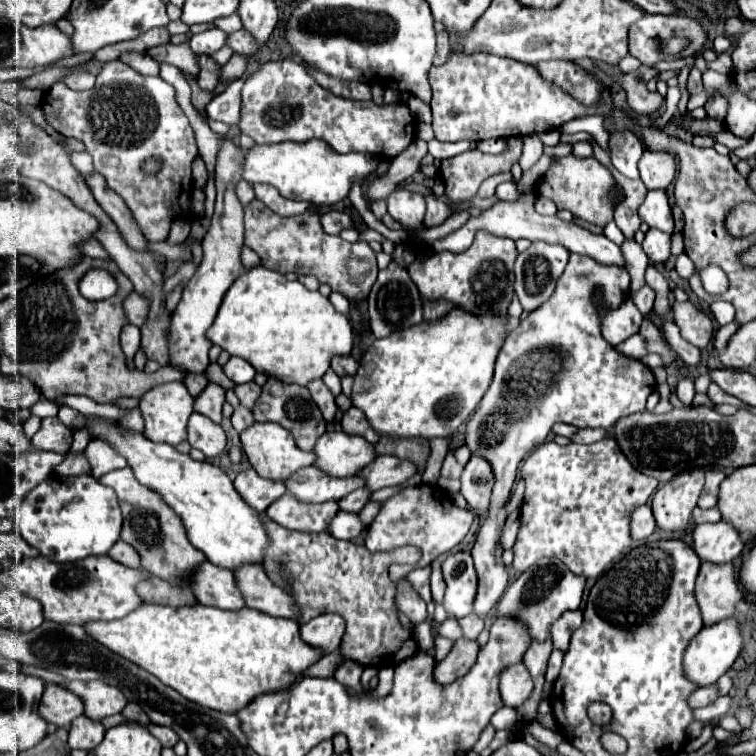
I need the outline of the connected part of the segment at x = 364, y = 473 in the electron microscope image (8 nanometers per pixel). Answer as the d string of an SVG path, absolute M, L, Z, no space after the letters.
M391 455L377 457L373 463L365 465L357 477L365 479L365 489L377 491L383 487L393 487L407 481L411 475L417 473L417 467L411 461L395 459Z

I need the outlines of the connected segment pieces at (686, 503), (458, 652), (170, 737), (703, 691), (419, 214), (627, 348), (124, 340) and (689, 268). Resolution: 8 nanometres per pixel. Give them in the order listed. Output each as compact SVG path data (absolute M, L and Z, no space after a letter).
M695 469L681 473L669 483L661 485L653 495L653 515L661 531L679 533L685 531L691 511L697 505L697 497L705 483L705 471Z
M457 639L453 649L449 651L449 655L435 665L433 679L439 685L449 685L451 681L463 677L473 667L473 663L477 659L477 651L479 651L479 645L475 641Z
M149 723L149 725L147 725L147 729L149 729L149 731L151 731L159 741L161 741L161 745L163 745L163 747L173 747L173 745L179 741L177 733L175 733L173 729L169 729L169 727Z
M717 683L713 687L701 687L697 689L691 697L689 697L689 703L691 707L707 707L707 705L713 705L719 697L719 689L717 689Z
M395 189L387 199L389 215L405 227L423 225L425 215L425 199L419 193L407 189Z
M631 335L627 341L619 343L617 349L619 349L623 355L635 357L635 359L639 359L639 357L643 357L643 355L647 353L647 351L645 351L645 341L643 341L641 335Z
M125 325L121 331L121 347L129 359L133 359L133 355L139 351L139 341L141 341L141 331L135 325Z
M683 253L683 255L679 255L677 257L677 263L675 263L675 271L679 273L679 277L683 277L683 279L689 279L693 273L695 273L695 265L693 265L693 261Z

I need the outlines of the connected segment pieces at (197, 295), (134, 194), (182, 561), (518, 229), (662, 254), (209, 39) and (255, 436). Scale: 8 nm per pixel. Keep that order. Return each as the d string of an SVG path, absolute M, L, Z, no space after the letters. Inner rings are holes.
M225 139L217 155L215 167L215 181L217 181L217 203L215 215L211 219L211 227L201 243L203 247L203 261L197 267L195 275L187 281L183 289L183 297L177 309L171 315L171 325L167 331L167 345L169 345L169 367L183 367L189 373L203 373L209 365L209 349L211 341L205 337L205 331L211 327L217 309L221 305L227 287L241 275L241 259L239 251L243 247L243 205L235 195L235 185L241 181L241 165L243 165L243 149L233 145Z
M115 59L101 67L91 91L71 91L63 83L55 83L45 93L41 109L57 133L85 145L95 169L125 199L147 241L165 241L171 223L189 215L191 163L199 151L191 123L175 99L173 85L161 77L145 77ZM145 157L159 161L157 173L145 173Z
M129 467L115 469L107 475L103 475L99 481L103 485L115 489L115 493L119 497L119 505L123 511L121 539L139 553L141 567L145 571L161 577L163 581L171 583L173 587L183 589L189 583L195 569L201 563L205 563L205 555L189 543L185 525L181 523L179 515L161 499L161 495L157 491L141 485Z
M529 195L529 197L521 197L519 201L515 203L507 203L507 201L499 201L497 205L493 205L491 209L483 211L479 217L471 217L461 229L449 233L447 237L443 239L437 239L433 241L433 253L439 253L439 251L451 251L451 253L463 253L467 247L471 247L477 231L487 231L491 235L497 235L497 237L509 237L509 239L529 239L529 241L547 241L547 243L561 243L563 247L567 247L571 253L579 253L579 255L587 255L587 257L593 257L595 261L599 263L605 263L605 265L625 265L623 261L623 255L621 255L621 249L619 245L615 245L613 241L609 241L605 235L595 235L575 223L567 223L567 221L561 221L559 217L543 217L539 215L535 209L533 209L533 201L535 201L535 195Z
M649 229L645 233L645 241L643 241L643 251L647 253L651 263L665 263L669 259L669 249L671 249L671 235L663 233L663 231L655 231Z
M207 29L207 31L199 33L199 35L193 35L189 45L191 45L193 53L197 53L197 55L211 55L211 53L215 53L215 51L219 51L223 47L225 39L227 39L227 35L223 31Z
M255 421L239 437L241 437L243 451L245 451L251 467L261 477L267 477L267 479L281 479L281 481L285 481L287 475L291 475L297 469L307 467L307 465L311 465L315 461L313 453L307 453L307 451L299 449L295 445L295 441L293 441L293 435L287 429L283 429L283 427L275 425L275 423L259 423L259 421Z

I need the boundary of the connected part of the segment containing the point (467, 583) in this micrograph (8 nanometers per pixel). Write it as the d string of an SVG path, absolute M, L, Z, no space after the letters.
M467 551L447 555L443 561L443 579L447 583L443 607L451 619L461 619L471 613L477 593L477 575L473 559Z

